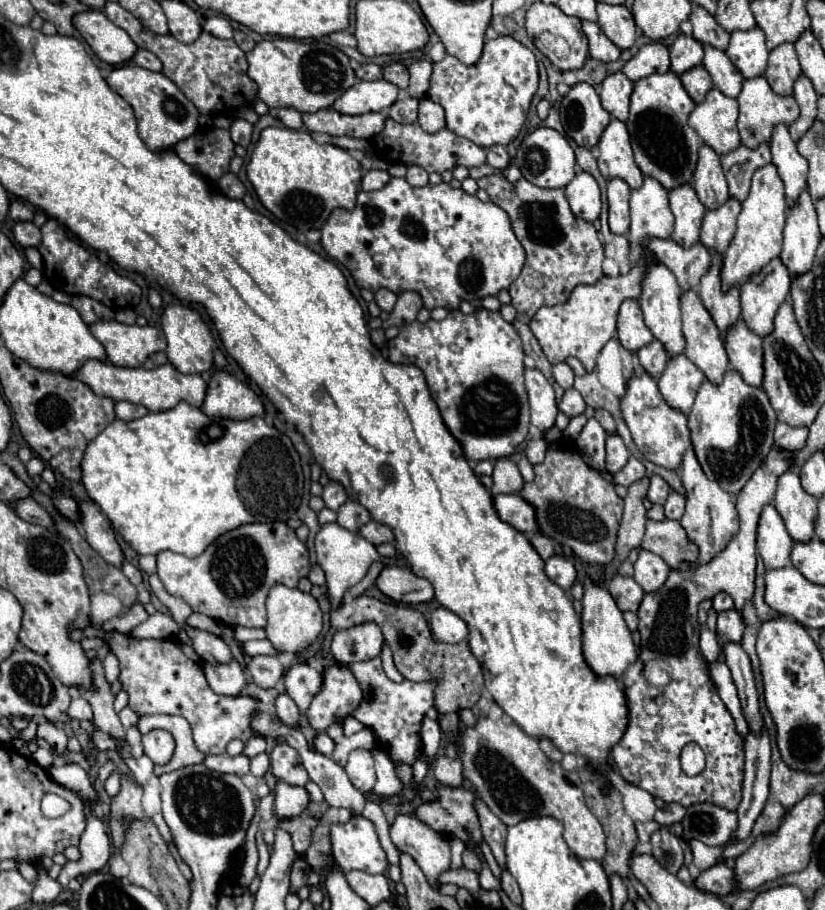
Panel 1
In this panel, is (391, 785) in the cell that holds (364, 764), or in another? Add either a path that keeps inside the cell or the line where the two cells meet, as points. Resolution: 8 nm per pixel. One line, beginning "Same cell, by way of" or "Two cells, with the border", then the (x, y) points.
Two cells, with the border (372, 751), (372, 754), (375, 758), (375, 771), (377, 774), (376, 785), (374, 786), (372, 795)

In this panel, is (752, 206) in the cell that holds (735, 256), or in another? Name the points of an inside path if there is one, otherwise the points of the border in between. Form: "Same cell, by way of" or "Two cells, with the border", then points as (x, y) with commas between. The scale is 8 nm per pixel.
Same cell, by way of (747, 231)

